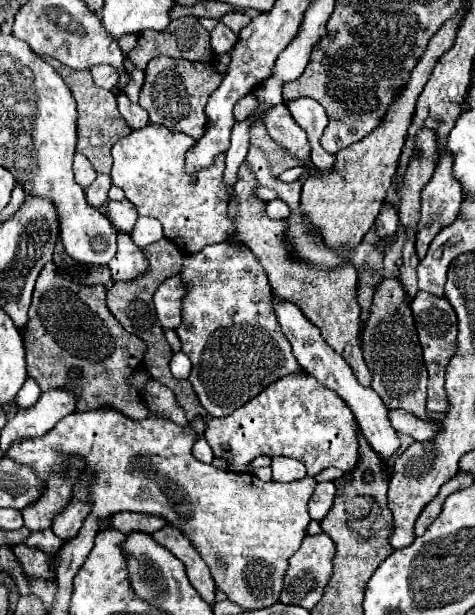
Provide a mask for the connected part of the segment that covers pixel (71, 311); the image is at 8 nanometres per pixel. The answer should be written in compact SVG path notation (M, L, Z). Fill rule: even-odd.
M50 264L44 266L36 280L32 304L30 304L30 322L26 332L26 364L28 376L32 376L40 390L50 390L56 386L68 384L68 374L76 366L82 370L82 378L76 384L78 394L78 412L112 408L132 420L142 420L150 416L144 400L126 384L128 374L142 366L144 342L126 332L116 318L112 318L106 302L106 288L82 286L70 280L64 280L56 274L56 268Z

